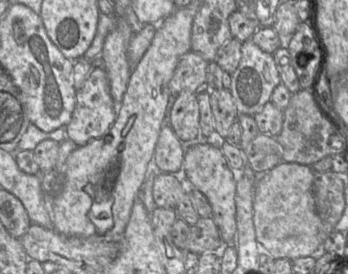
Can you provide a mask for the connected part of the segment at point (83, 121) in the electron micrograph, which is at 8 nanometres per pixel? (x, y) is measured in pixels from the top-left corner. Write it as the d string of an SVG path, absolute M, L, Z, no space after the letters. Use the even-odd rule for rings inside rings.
M103 67L93 68L83 86L76 91L76 104L70 122L66 125L66 138L77 146L105 135L116 119L115 104L112 99L109 81Z

